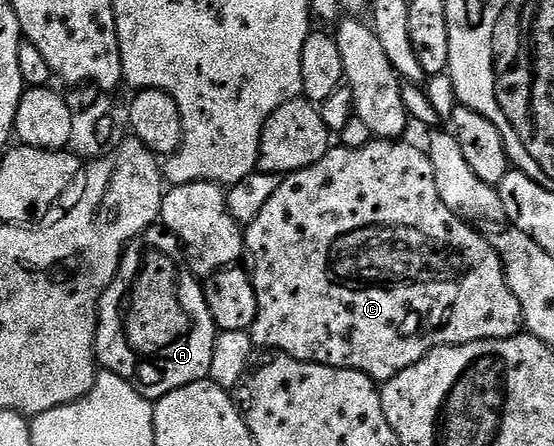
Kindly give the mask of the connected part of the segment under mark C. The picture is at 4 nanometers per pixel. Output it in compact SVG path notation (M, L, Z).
M374 139L366 147L358 147L357 149L329 148L328 154L322 159L318 159L318 163L314 163L310 168L300 169L296 173L287 174L284 182L278 187L278 191L270 197L265 206L262 207L261 213L247 226L244 234L244 252L246 254L246 262L248 261L249 265L247 265L247 268L250 270L252 286L258 299L258 315L250 330L253 346L259 347L264 351L289 353L292 357L297 357L299 361L312 361L315 365L329 365L335 369L353 369L359 373L364 373L377 383L383 383L389 381L394 375L398 375L406 367L416 365L431 349L437 349L443 345L465 345L475 341L497 341L498 339L517 336L521 332L524 323L522 307L518 303L518 299L514 299L514 291L510 291L508 280L504 274L504 265L496 254L496 249L493 247L491 240L487 236L484 238L482 234L475 233L472 230L475 228L469 222L465 221L464 218L457 215L454 211L450 211L450 207L446 207L446 203L442 203L442 195L438 195L438 183L434 183L434 167L430 163L427 152L421 146L419 149L418 146L407 145L406 142L407 140L404 139L395 141Z

